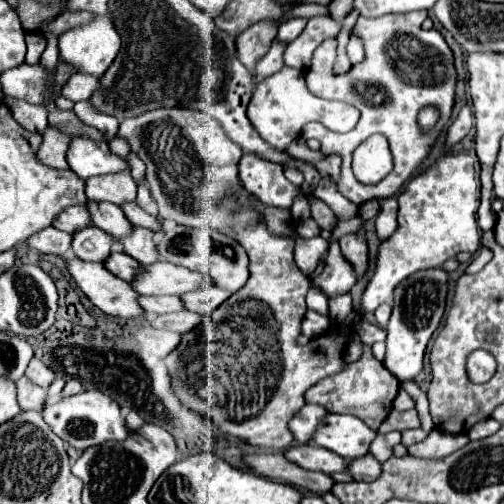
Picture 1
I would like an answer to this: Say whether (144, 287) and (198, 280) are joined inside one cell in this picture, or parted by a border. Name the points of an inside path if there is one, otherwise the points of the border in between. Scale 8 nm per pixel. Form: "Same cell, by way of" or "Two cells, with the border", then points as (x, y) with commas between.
Same cell, by way of (186, 277)

